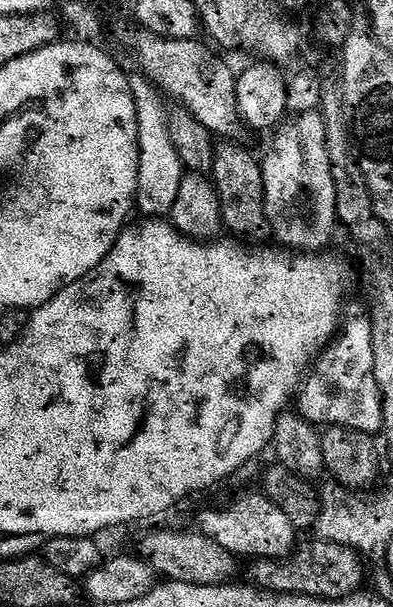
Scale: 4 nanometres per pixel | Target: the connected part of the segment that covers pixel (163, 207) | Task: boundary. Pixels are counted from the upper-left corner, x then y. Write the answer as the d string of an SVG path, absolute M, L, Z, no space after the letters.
M136 72L130 73L128 80L137 109L137 143L140 150L135 206L138 211L141 209L145 213L142 215L165 216L177 200L179 184L183 177L181 157L177 155L177 149L169 135L166 111L161 111L161 104L155 98L156 91L149 78L141 72Z

